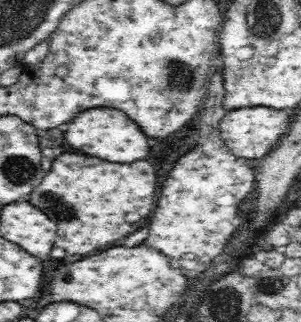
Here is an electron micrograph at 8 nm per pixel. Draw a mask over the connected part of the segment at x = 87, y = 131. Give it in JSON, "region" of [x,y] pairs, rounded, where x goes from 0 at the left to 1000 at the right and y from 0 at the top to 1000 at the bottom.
{"region":[[[302,335],[289,348],[256,354],[223,391],[216,435],[243,460],[256,460],[296,484],[322,484],[322,491],[342,491],[362,503],[395,503],[395,509],[468,497],[495,472],[488,429],[468,410],[468,398],[435,366],[422,366],[402,342],[382,342],[382,335]]]}

